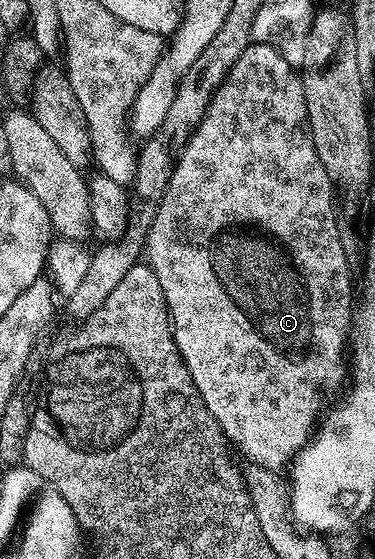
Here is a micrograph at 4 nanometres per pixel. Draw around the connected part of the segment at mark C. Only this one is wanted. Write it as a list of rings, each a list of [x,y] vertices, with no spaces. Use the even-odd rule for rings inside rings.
[[[254,42],[236,60],[222,86],[215,92],[206,115],[187,140],[186,147],[174,166],[172,180],[168,180],[164,196],[153,207],[150,231],[144,247],[148,265],[156,272],[156,280],[160,280],[166,306],[170,309],[170,326],[174,330],[176,348],[208,412],[212,412],[227,442],[239,455],[242,453],[247,458],[247,463],[278,472],[286,461],[287,465],[297,458],[298,452],[305,448],[315,433],[316,423],[320,418],[318,409],[322,406],[321,386],[338,386],[345,378],[347,381],[348,339],[351,337],[350,305],[353,302],[355,305],[356,294],[350,291],[352,264],[344,256],[344,248],[338,235],[339,225],[336,217],[336,191],[328,180],[328,172],[324,172],[323,164],[320,164],[320,159],[316,156],[316,148],[313,147],[309,132],[308,109],[299,71],[288,60],[284,60],[284,56],[276,48],[266,46],[263,42]]]

